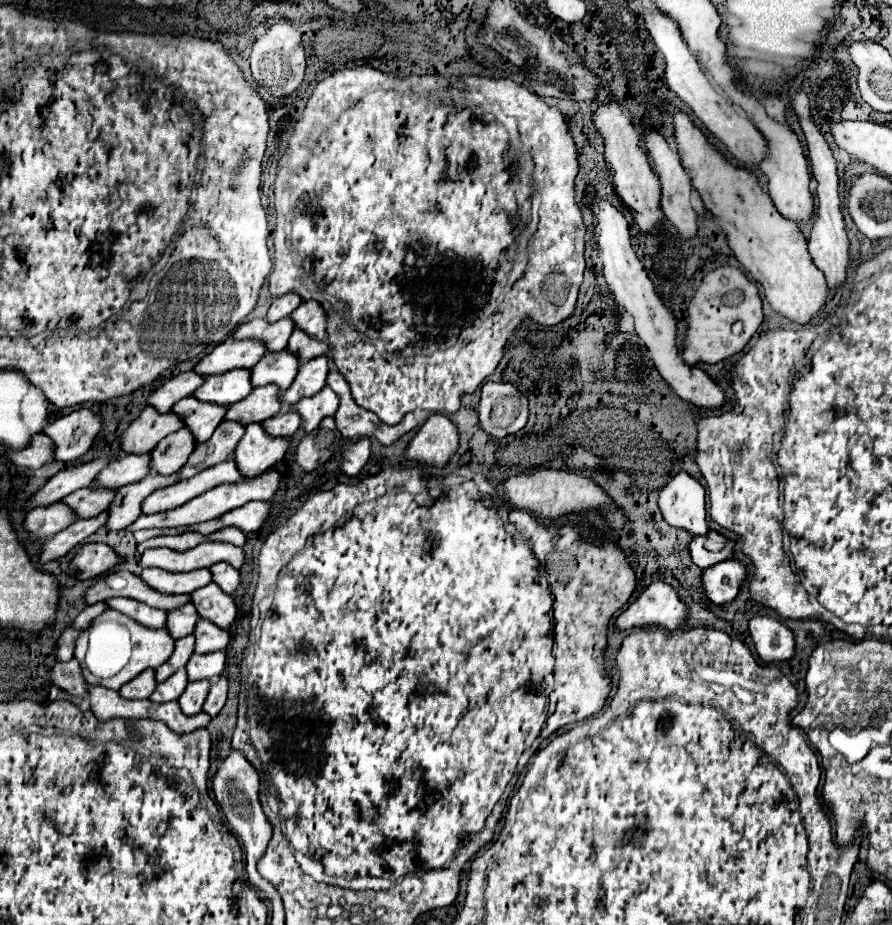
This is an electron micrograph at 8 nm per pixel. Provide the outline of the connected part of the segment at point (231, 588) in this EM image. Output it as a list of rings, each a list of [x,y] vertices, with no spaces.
[[[214,563],[212,567],[208,567],[212,571],[212,581],[224,591],[224,593],[234,593],[240,585],[240,573],[238,569],[234,569],[228,563]]]

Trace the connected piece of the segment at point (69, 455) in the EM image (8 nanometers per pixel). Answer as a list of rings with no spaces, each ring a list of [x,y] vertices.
[[[78,409],[46,425],[42,433],[54,443],[54,459],[70,463],[90,449],[100,429],[102,419],[98,415],[94,415],[90,409]]]

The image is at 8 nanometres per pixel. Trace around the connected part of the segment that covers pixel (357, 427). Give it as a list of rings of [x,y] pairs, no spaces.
[[[330,363],[330,373],[326,379],[326,385],[332,387],[332,391],[336,391],[336,395],[340,395],[340,407],[334,415],[334,421],[336,421],[336,429],[342,433],[342,437],[348,437],[348,439],[376,437],[382,445],[392,445],[404,433],[412,431],[418,425],[418,419],[414,417],[414,413],[404,415],[404,419],[398,425],[388,427],[388,425],[380,423],[380,419],[376,419],[374,413],[360,409],[350,395],[350,387],[348,387],[346,379],[338,371],[332,369],[332,363]]]

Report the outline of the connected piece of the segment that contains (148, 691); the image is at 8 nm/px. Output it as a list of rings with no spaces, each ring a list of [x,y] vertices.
[[[142,671],[136,679],[128,681],[118,693],[124,699],[148,699],[152,695],[156,687],[156,679],[154,679],[154,671]]]

